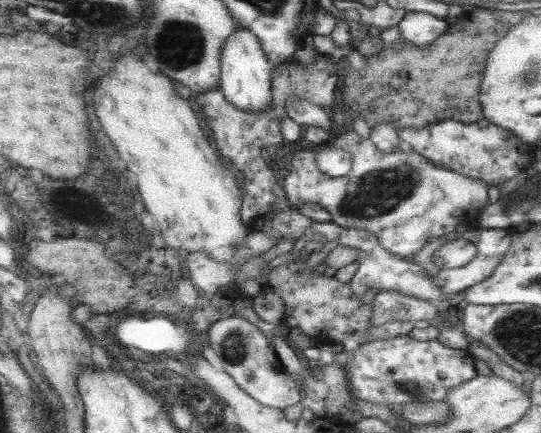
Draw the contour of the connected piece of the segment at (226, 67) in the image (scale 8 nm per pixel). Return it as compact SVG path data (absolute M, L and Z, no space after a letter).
M240 27L225 41L220 52L217 90L228 104L242 112L264 112L272 93L272 65L262 53L258 40Z

